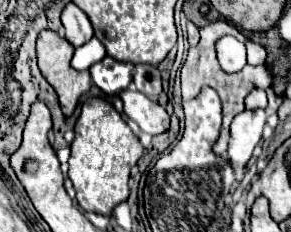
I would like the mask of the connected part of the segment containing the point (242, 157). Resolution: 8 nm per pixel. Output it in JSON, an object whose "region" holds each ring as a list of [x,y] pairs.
{"region":[[[243,111],[231,123],[231,139],[227,147],[227,159],[233,169],[245,167],[251,159],[255,145],[261,141],[261,131],[265,125],[265,111]]]}

